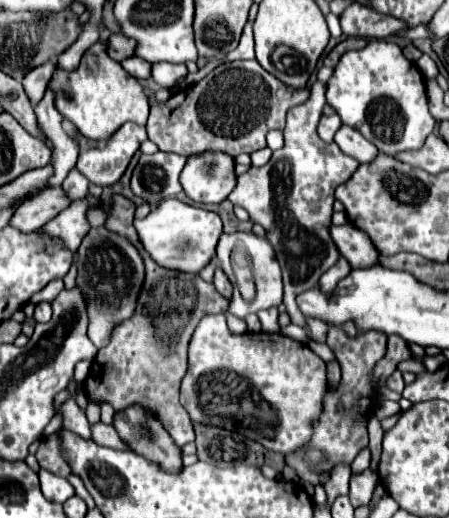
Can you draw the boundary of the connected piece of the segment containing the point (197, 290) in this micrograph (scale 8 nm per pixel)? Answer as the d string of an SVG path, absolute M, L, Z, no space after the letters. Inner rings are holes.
M120 195L114 197L114 207L106 219L106 225L116 233L124 233L144 257L146 281L140 293L140 305L136 307L132 319L114 329L112 341L94 357L92 369L86 377L86 395L96 403L108 401L116 411L132 403L144 405L148 411L158 415L172 439L184 447L186 443L194 441L192 423L178 401L180 381L186 373L186 349L198 321L210 313L224 313L230 301L222 297L212 283L206 283L196 275L188 273L182 279L180 273L160 269L160 265L156 265L140 249L140 241L136 241L136 231L132 225L134 209L136 207L132 201ZM178 323L184 325L178 329Z

